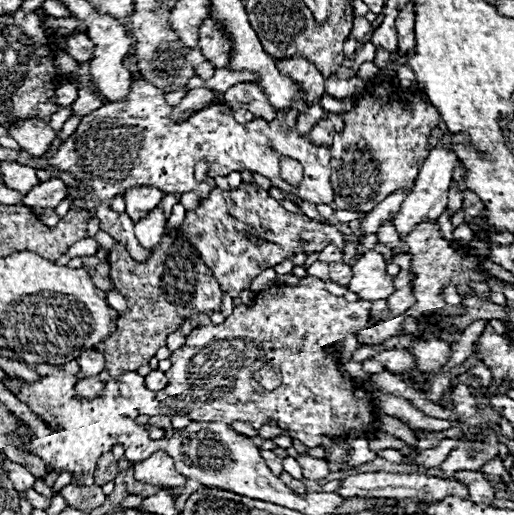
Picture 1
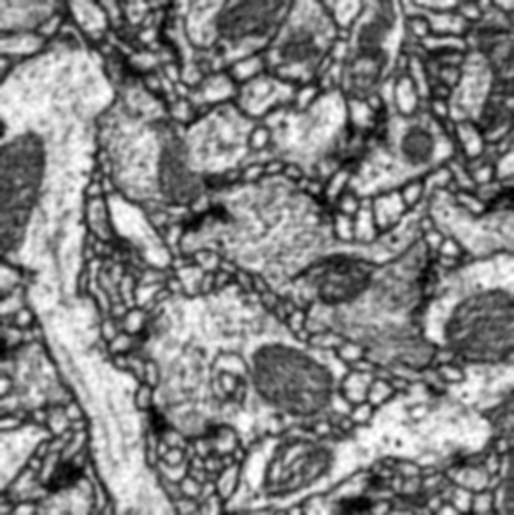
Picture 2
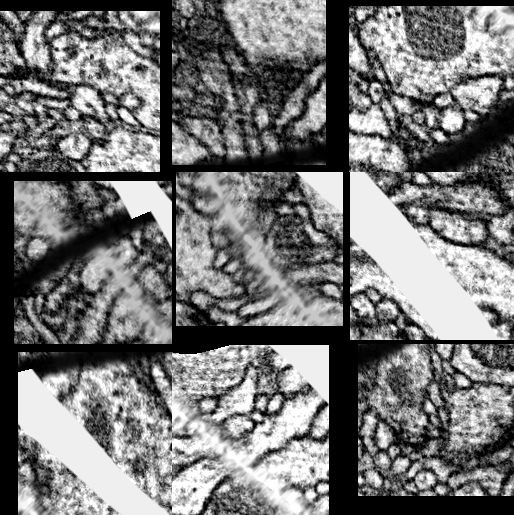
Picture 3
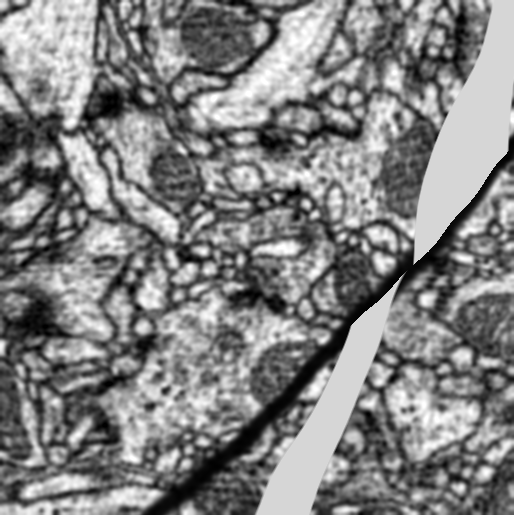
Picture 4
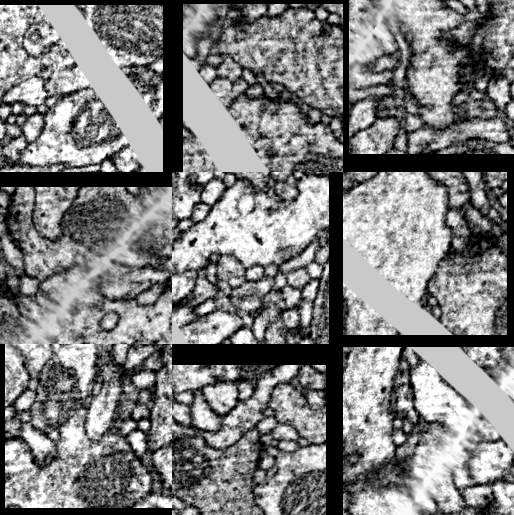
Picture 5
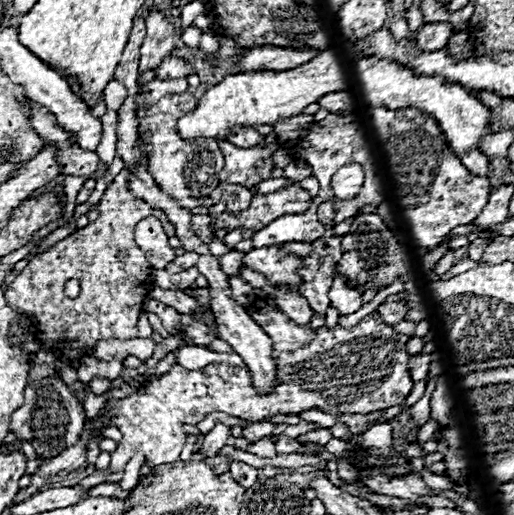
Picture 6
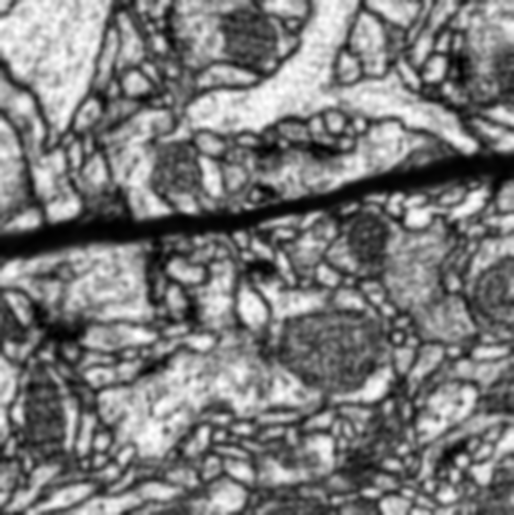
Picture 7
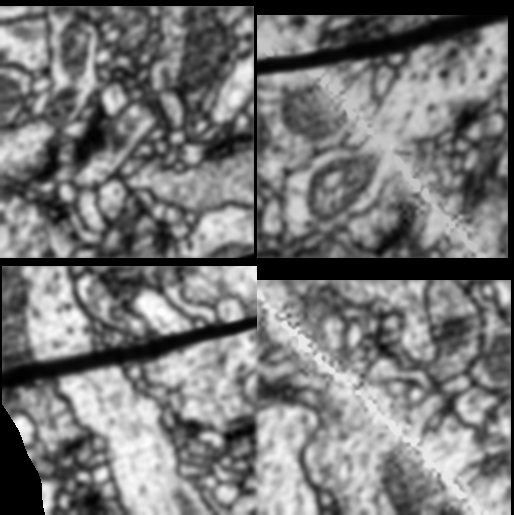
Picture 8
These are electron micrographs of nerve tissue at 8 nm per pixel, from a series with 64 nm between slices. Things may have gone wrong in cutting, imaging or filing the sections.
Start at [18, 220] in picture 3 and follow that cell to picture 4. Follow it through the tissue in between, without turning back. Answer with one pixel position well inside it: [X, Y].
[335, 200]

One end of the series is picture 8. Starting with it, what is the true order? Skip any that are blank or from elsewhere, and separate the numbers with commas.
8, 2, 5, 1, 4, 7, 6, 3

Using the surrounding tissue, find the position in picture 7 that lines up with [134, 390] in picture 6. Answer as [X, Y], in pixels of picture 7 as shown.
[133, 380]

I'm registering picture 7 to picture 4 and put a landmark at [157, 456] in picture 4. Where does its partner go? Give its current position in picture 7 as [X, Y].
[181, 447]

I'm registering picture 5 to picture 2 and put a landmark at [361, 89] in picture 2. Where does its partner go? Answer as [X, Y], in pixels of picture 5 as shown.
[47, 429]

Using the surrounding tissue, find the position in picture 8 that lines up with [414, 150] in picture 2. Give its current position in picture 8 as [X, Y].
[125, 134]

